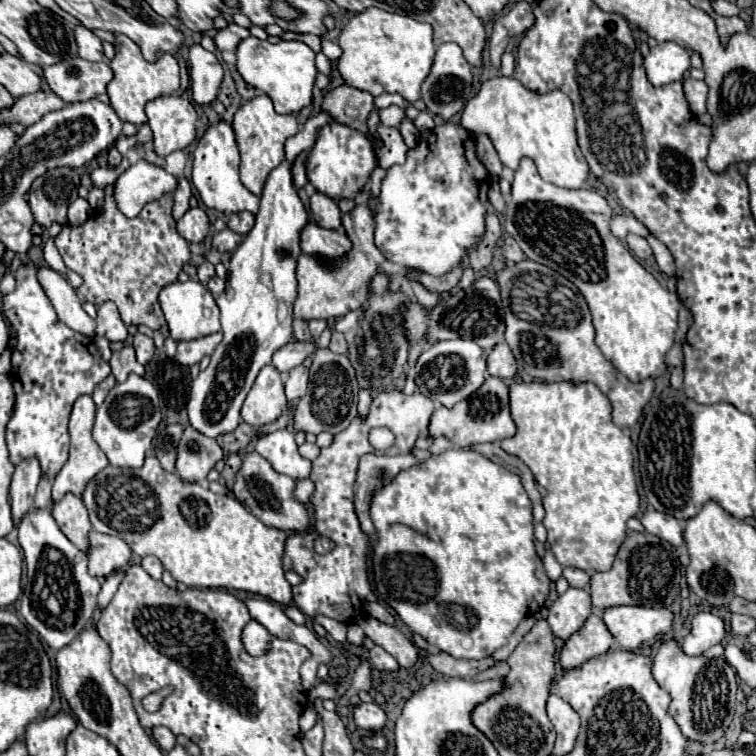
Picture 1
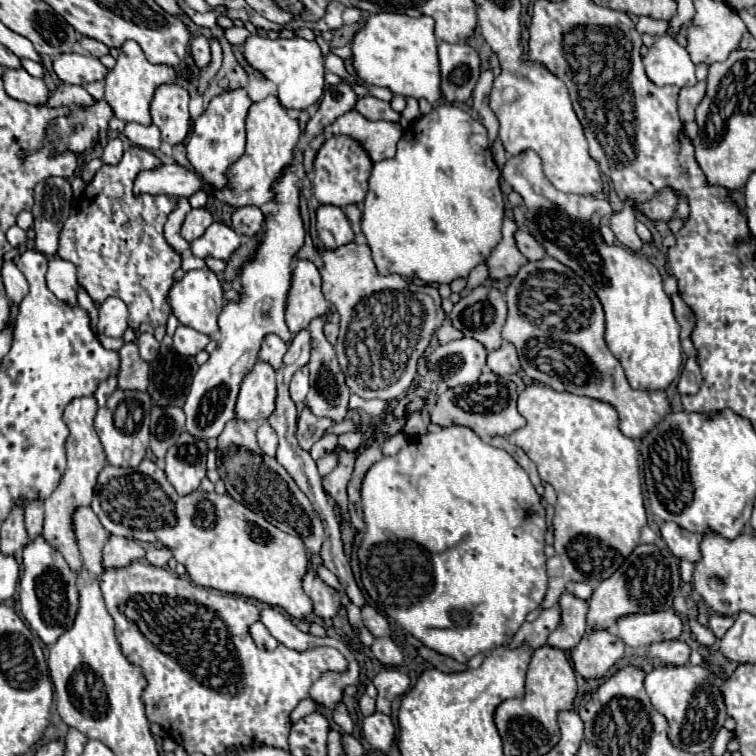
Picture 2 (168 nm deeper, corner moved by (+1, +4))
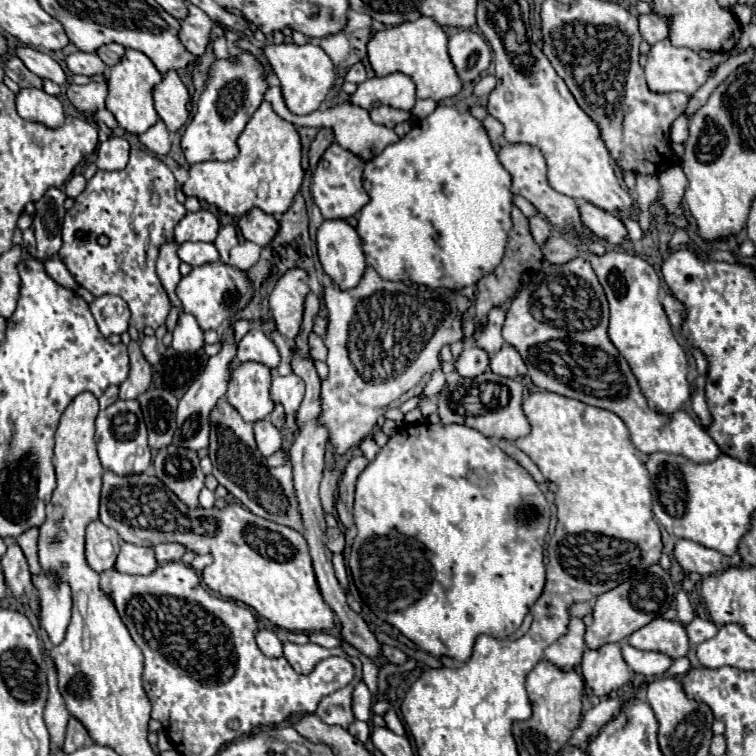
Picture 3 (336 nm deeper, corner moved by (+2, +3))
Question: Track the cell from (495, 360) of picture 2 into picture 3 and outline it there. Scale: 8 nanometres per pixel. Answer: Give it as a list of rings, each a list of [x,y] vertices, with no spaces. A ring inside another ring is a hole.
[[[504,344],[500,348],[500,352],[496,352],[490,358],[490,368],[492,368],[494,374],[506,376],[506,378],[516,378],[516,376],[524,376],[526,374],[526,364],[524,364],[522,356],[510,344]]]

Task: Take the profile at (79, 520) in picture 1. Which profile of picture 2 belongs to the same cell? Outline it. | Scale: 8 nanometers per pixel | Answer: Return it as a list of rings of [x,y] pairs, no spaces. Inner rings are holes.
[[[79,507],[77,515],[73,515],[75,531],[77,531],[77,541],[79,541],[79,551],[85,563],[85,569],[99,577],[105,567],[103,567],[103,547],[107,543],[109,533],[101,527],[97,515],[91,511],[91,507]]]

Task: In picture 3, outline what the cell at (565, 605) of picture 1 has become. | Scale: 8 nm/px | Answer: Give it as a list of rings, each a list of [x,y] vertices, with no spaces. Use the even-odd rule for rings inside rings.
[[[576,616],[570,618],[568,632],[556,640],[552,646],[546,648],[544,656],[552,664],[556,664],[562,670],[572,670],[580,664],[582,652],[584,652],[584,622]]]

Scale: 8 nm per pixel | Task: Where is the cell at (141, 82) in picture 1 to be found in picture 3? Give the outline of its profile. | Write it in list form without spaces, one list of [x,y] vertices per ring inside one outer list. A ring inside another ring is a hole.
[[[128,48],[120,60],[120,64],[110,68],[108,76],[108,96],[106,96],[106,108],[114,114],[118,124],[130,132],[130,134],[142,134],[146,132],[156,120],[158,114],[154,110],[152,102],[152,88],[162,80],[162,74],[156,70],[152,60],[144,56],[138,50]]]

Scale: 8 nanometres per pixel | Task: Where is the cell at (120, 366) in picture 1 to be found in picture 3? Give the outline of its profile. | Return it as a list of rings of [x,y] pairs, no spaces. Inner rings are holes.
[[[138,342],[128,344],[128,354],[130,354],[130,374],[120,384],[120,398],[138,398],[148,390],[152,382],[152,368],[142,356]]]

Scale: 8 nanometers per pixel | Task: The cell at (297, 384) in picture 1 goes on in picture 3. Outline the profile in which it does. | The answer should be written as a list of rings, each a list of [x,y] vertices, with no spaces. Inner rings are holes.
[[[296,374],[278,376],[272,380],[272,400],[280,402],[288,416],[294,416],[302,398],[304,398],[304,382]]]

